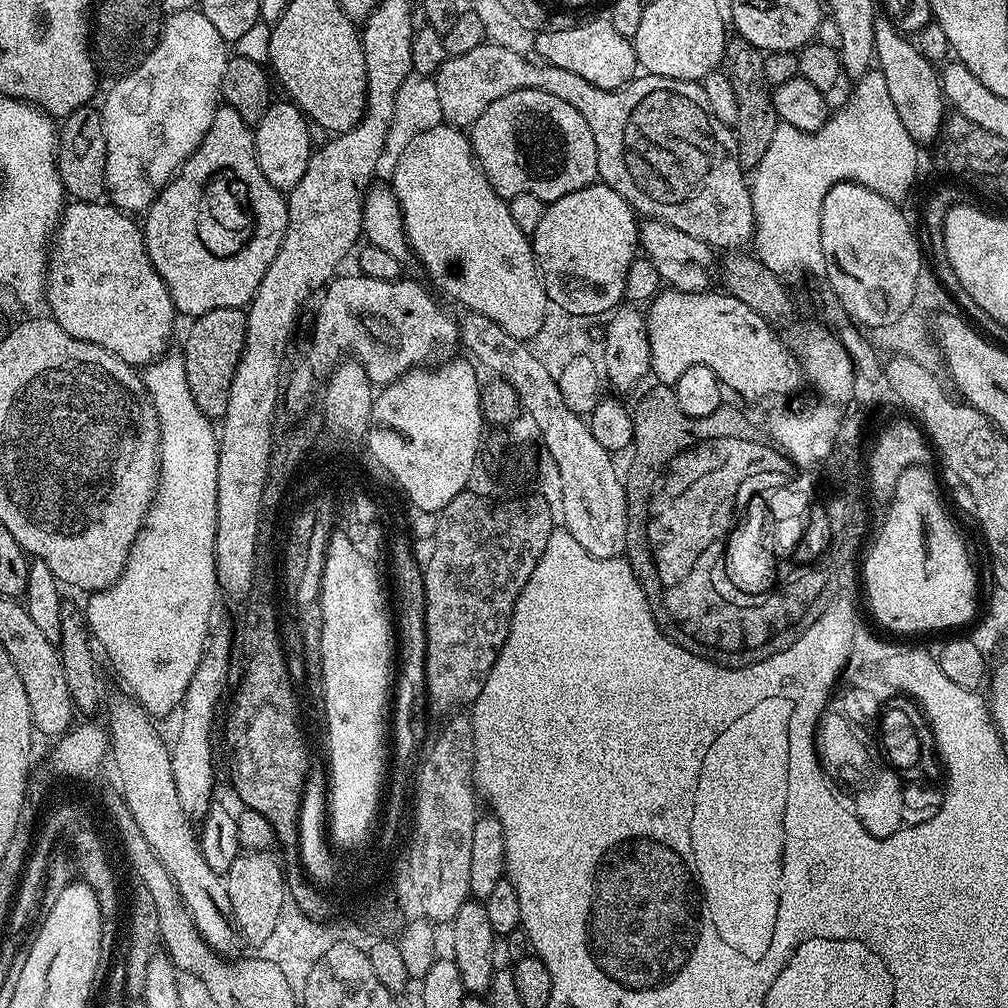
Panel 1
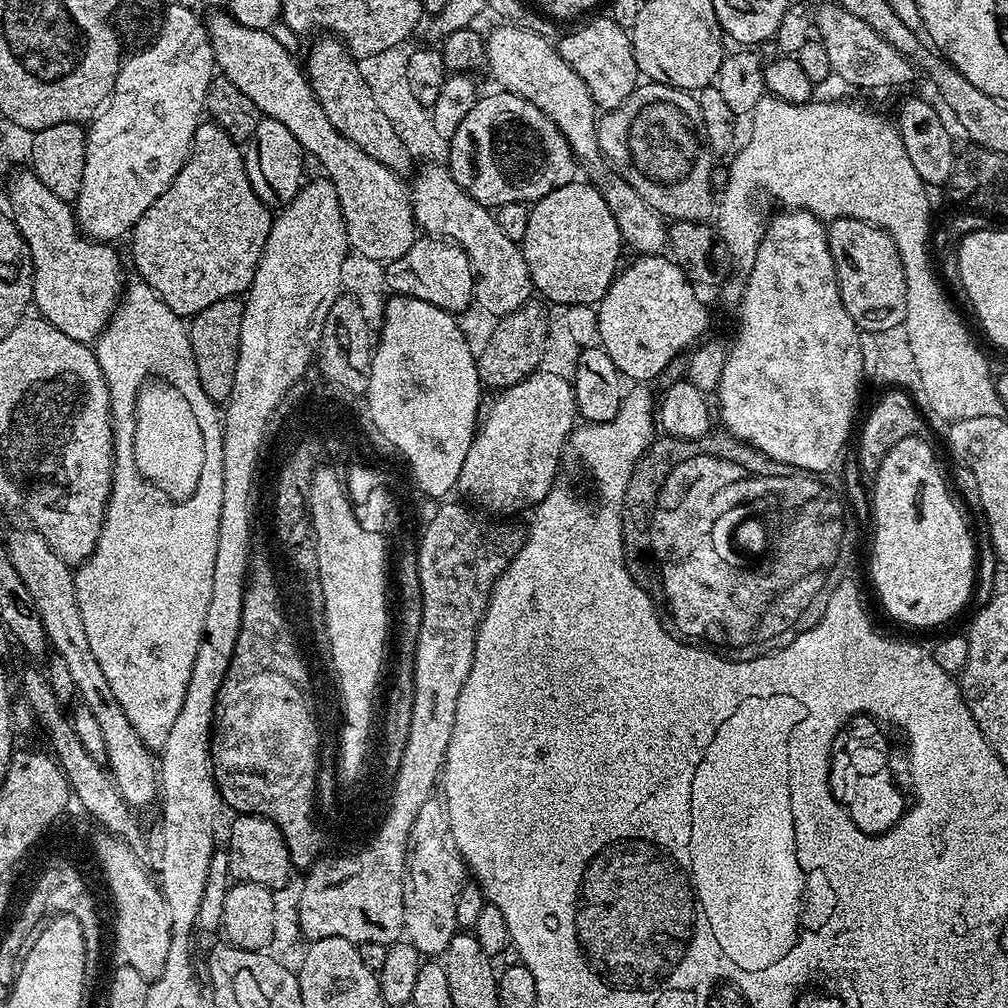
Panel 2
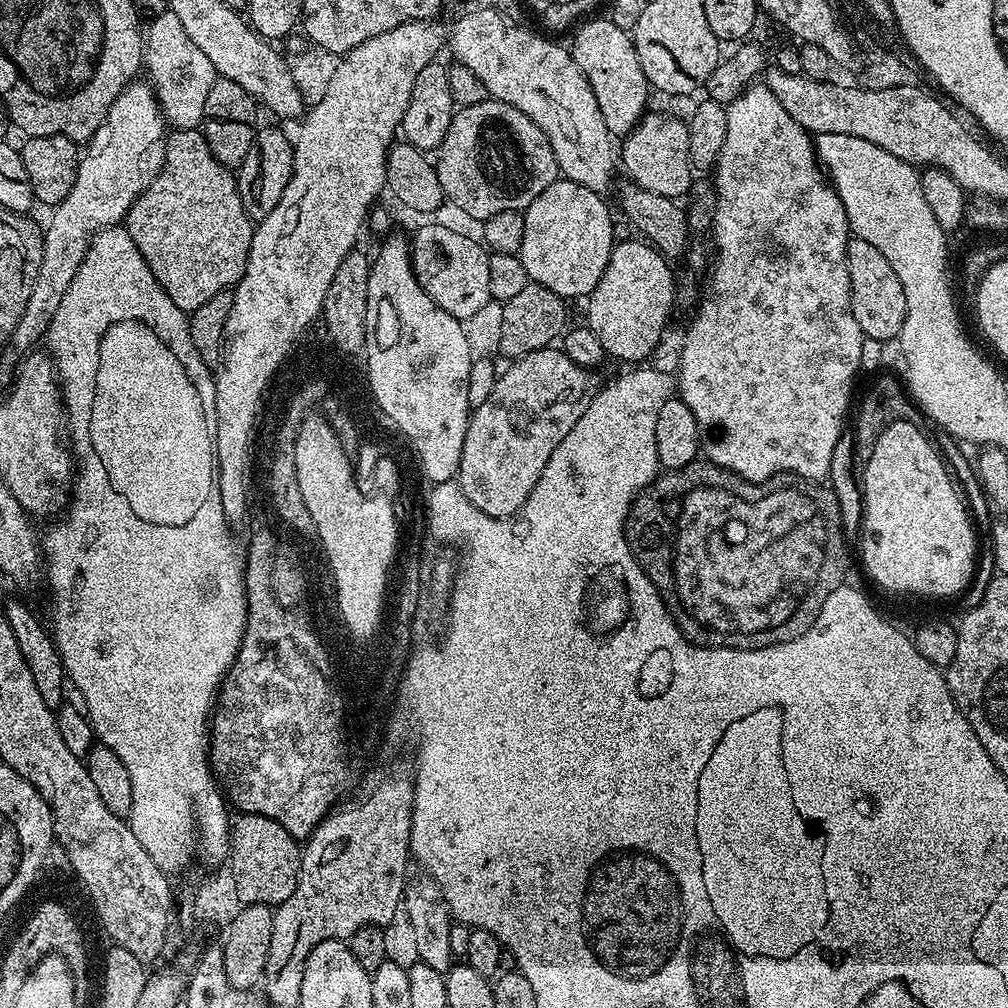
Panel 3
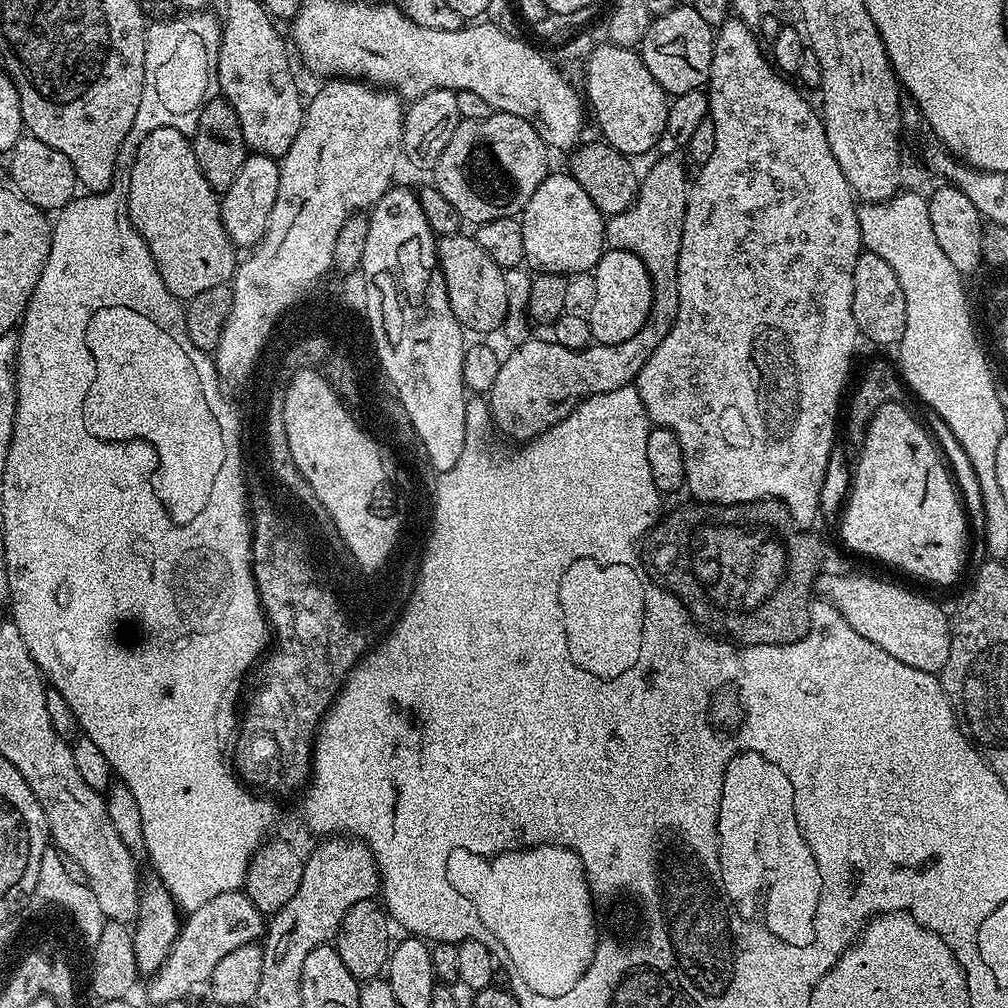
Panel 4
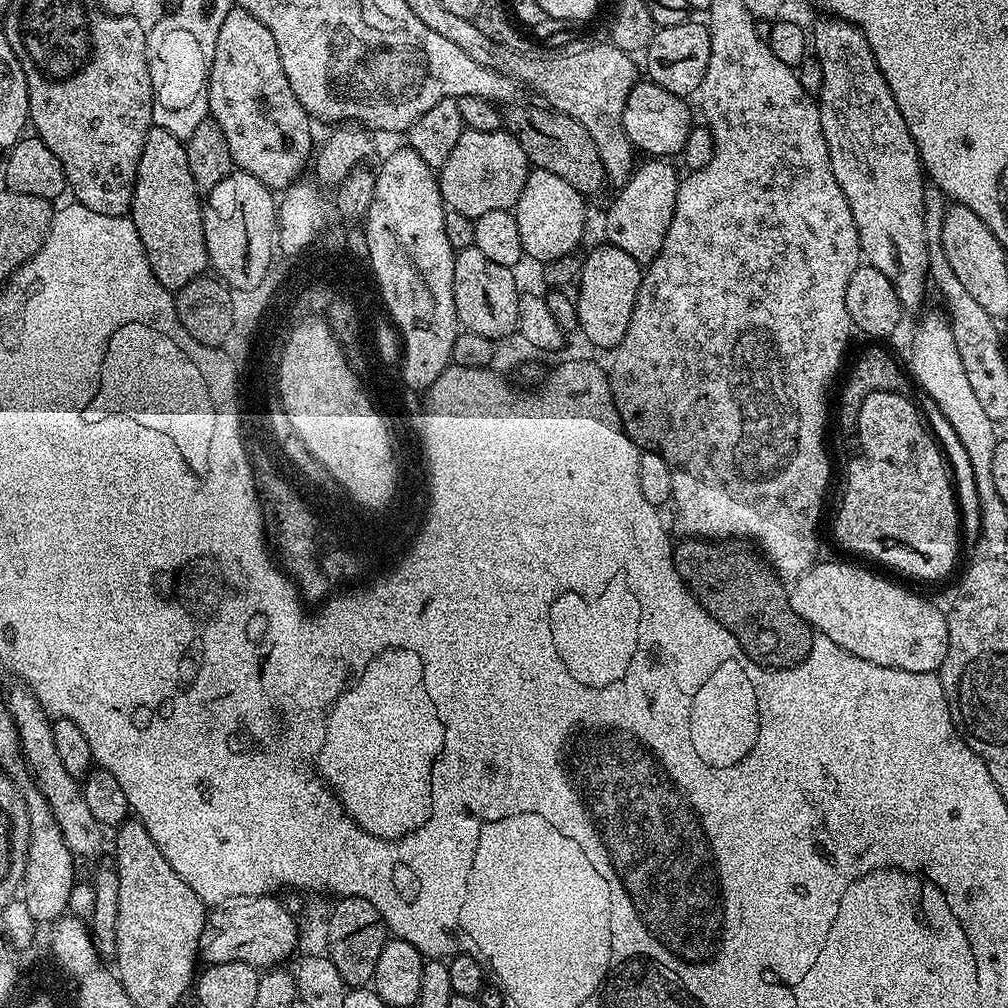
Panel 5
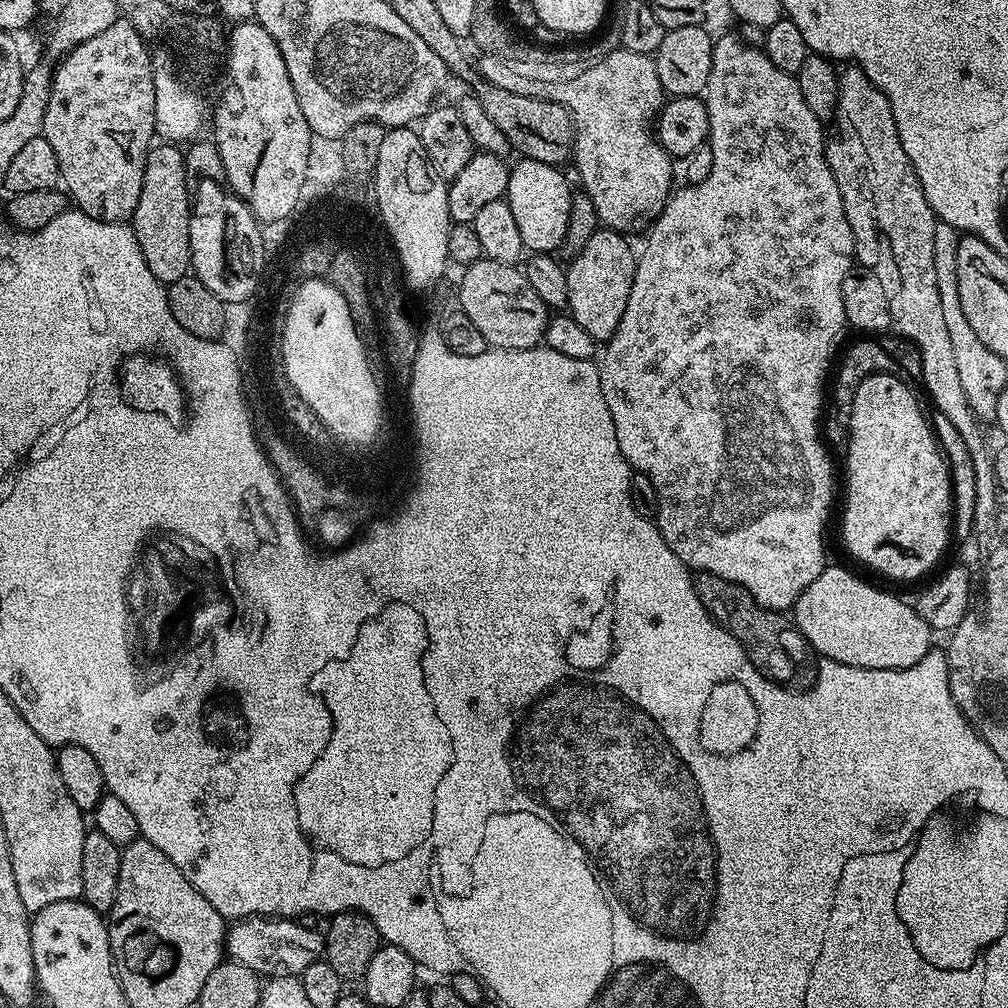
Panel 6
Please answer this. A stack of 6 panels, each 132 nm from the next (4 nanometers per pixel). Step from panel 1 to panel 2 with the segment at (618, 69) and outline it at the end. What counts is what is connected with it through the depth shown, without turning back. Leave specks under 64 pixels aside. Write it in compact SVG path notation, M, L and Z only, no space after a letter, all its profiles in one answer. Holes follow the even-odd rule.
M611 18L592 20L589 24L574 29L569 36L558 40L558 51L562 59L572 67L574 74L578 74L578 78L586 82L597 109L607 110L622 106L622 102L626 102L626 98L630 98L630 94L638 86L632 37Z

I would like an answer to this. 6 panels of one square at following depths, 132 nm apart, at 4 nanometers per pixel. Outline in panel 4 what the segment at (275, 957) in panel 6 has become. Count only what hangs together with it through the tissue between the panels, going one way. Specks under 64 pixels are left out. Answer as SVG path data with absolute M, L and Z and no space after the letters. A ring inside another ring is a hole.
M236 889L210 898L197 910L190 912L181 923L166 962L149 979L151 981L146 990L149 1000L155 1006L161 1006L187 999L188 994L211 979L214 967L218 966L222 958L240 946L259 941L265 930L265 915L255 907L245 891Z

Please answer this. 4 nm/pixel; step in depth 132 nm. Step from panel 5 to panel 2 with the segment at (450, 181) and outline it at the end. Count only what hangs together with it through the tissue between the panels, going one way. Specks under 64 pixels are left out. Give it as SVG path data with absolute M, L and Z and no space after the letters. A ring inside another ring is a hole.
M495 91L477 99L470 114L458 122L458 130L454 130L452 139L448 141L446 167L452 173L454 182L458 182L458 186L462 186L470 198L489 210L506 206L506 202L531 205L550 194L550 190L573 183L577 179L578 161L562 130L558 130L558 126L550 122L550 118L542 114L534 102L526 102L526 98L515 96L513 92Z

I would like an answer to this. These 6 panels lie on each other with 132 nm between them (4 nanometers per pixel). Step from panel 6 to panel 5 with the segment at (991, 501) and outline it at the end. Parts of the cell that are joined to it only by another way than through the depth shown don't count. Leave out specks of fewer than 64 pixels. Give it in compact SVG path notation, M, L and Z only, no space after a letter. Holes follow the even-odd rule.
M823 19L810 28L810 48L822 66L818 103L834 178L838 178L838 186L842 186L850 214L854 214L854 226L858 230L861 249L885 248L882 267L898 294L901 309L905 313L919 313L920 303L924 300L924 284L926 286L929 279L926 230L923 224L926 173L914 146L914 138L910 138L906 118L902 118L902 110L898 110L898 102L894 102L894 94L890 86L886 86L882 70L878 70L874 50L870 50L870 42L866 42L862 30L847 20Z

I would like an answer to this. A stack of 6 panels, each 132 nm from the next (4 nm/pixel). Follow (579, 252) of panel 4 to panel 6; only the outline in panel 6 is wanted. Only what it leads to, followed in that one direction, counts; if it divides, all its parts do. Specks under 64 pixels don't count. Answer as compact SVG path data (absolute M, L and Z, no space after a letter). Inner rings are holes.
M517 159L517 164L511 165L508 173L508 191L506 199L511 212L514 213L514 222L522 234L522 242L529 253L555 253L566 238L566 226L570 222L571 200L573 189L568 189L568 180L560 173L561 169L555 164L546 162Z

